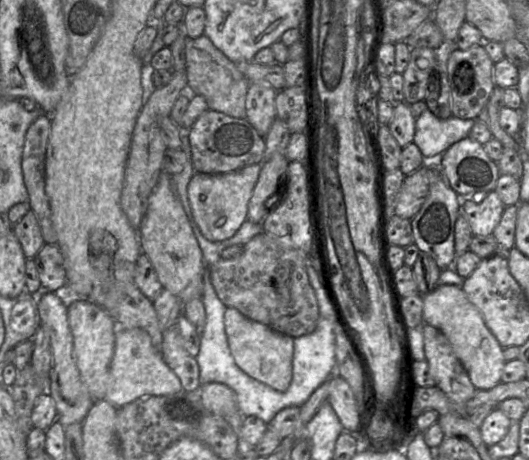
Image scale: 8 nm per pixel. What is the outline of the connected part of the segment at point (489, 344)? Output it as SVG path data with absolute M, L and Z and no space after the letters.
M444 284L422 296L423 322L437 328L446 336L474 387L477 390L490 390L501 383L505 364L503 348L463 289L456 285Z

